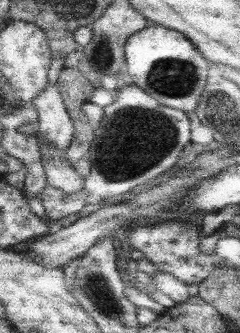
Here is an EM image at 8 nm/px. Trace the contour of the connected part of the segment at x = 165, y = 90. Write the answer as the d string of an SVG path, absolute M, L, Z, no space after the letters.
M149 24L125 42L125 65L132 83L144 89L161 105L185 113L195 111L210 72L208 61L190 39L172 29Z

